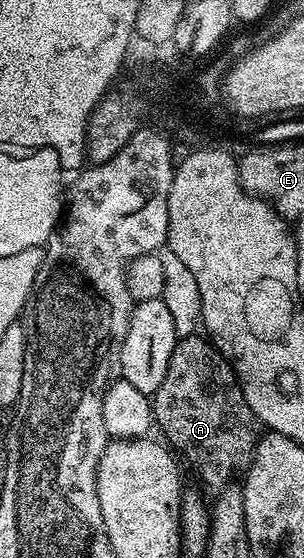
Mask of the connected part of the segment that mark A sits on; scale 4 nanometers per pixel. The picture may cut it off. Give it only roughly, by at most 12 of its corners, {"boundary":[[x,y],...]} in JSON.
{"boundary":[[206,337],[176,341],[153,395],[166,445],[218,492],[261,424]]}

